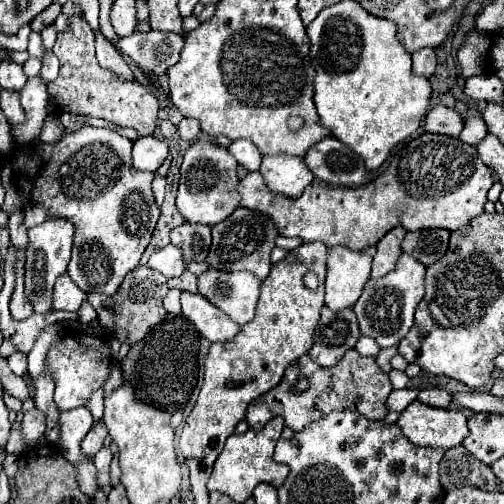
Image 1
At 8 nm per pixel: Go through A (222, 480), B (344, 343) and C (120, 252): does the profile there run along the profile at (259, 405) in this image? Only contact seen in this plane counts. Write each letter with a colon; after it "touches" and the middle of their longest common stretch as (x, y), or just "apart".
A: touches (269, 420)
B: touches (328, 366)
C: apart

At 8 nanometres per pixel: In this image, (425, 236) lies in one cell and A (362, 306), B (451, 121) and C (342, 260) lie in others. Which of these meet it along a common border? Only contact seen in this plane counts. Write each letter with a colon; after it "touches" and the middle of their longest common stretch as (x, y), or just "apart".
A: touches (415, 258)
B: apart
C: apart

